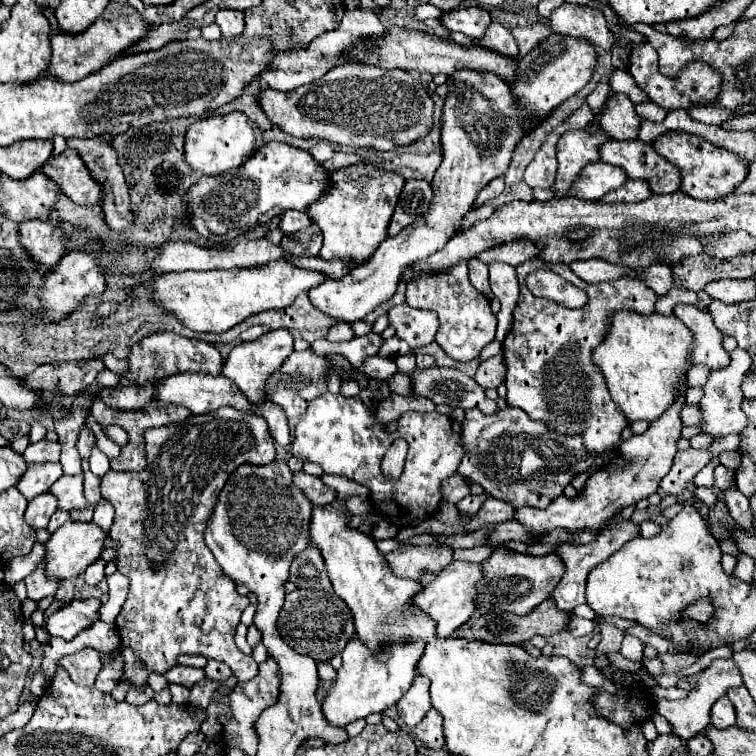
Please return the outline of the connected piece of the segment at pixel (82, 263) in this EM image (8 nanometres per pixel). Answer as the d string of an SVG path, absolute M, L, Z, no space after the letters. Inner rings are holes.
M73 250L67 256L63 256L63 260L55 268L51 268L41 290L43 290L41 298L45 302L45 306L43 306L45 314L41 314L39 318L43 318L45 322L61 320L67 314L71 314L73 310L77 310L83 296L99 294L105 290L105 274L101 268L95 268L95 260L91 260L91 254L87 254L83 250Z

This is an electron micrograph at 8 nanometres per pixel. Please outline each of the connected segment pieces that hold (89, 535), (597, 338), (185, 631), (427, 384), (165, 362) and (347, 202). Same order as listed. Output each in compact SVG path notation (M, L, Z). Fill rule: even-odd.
M83 522L63 524L59 530L55 530L51 534L51 538L45 544L45 572L47 572L47 576L57 578L57 580L67 580L67 578L83 574L85 568L99 558L105 538L107 538L107 532L103 532L93 522L91 524L83 524Z
M539 258L519 264L517 278L519 278L521 296L519 296L517 308L513 310L513 326L503 342L503 356L505 356L505 366L507 366L507 376L505 376L507 404L527 412L531 416L531 420L539 420L539 422L547 424L547 428L551 428L551 432L559 432L559 434L579 432L579 436L583 436L583 444L587 448L587 454L591 454L591 456L613 450L621 440L621 432L627 426L627 420L625 420L623 412L617 408L617 404L611 400L609 390L605 386L605 380L603 380L603 374L593 364L593 348L597 348L603 342L603 338L607 336L607 332L611 328L611 316L615 312L627 310L627 312L637 312L641 316L651 316L655 310L657 294L645 282L639 282L633 278L619 278L619 280L589 284L589 282L583 282L581 278L577 278L569 270L569 266L545 264ZM541 268L559 274L561 278L565 278L567 282L571 282L575 286L583 286L583 290L589 296L589 302L579 310L571 310L571 308L559 306L553 300L533 296L525 284L525 278L529 272L541 270Z
M225 406L209 414L189 416L181 424L147 430L145 454L147 468L141 472L117 474L109 470L101 480L101 494L115 508L115 520L109 530L109 538L115 542L113 550L117 554L113 562L131 582L129 596L115 620L121 634L121 646L125 650L99 652L103 666L111 664L111 658L119 654L123 658L123 676L117 682L127 680L133 690L149 688L149 674L165 674L177 664L177 658L185 654L223 660L241 682L251 680L257 674L257 662L251 656L245 656L233 642L241 612L249 606L249 602L235 590L235 582L223 574L207 548L205 528L217 504L217 496L223 484L227 484L231 472L241 464L267 464L275 458L275 446L267 422L259 416L241 416L235 408Z
M427 368L411 374L415 394L431 398L435 404L449 404L453 408L479 408L481 412L495 414L497 402L485 396L485 390L467 374L451 368Z
M157 332L143 338L139 344L131 346L129 370L123 374L125 378L121 380L121 386L129 386L129 384L141 386L145 382L151 382L151 380L157 382L177 372L201 372L201 374L215 376L215 374L221 374L221 366L223 366L223 358L213 344L195 340L195 338L185 338L175 332Z
M353 164L333 174L331 190L307 208L311 220L323 232L323 260L347 260L349 264L367 264L375 248L387 238L387 224L391 222L397 198L405 180L397 174L373 170L369 164Z

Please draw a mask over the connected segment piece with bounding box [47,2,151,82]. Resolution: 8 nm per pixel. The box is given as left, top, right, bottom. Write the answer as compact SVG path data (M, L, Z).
M109 2L105 12L79 36L69 36L63 32L51 36L53 56L51 56L51 64L49 64L47 72L51 76L57 76L59 80L67 80L67 82L85 78L87 74L97 72L111 60L125 54L131 46L135 46L139 40L143 40L149 30L151 30L151 26L143 24L143 18L139 16L139 12L135 12L135 8L131 8L129 4Z

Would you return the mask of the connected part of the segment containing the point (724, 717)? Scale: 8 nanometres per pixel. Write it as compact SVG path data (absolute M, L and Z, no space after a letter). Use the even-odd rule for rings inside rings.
M721 696L711 708L711 724L719 730L735 726L735 708L727 696Z

